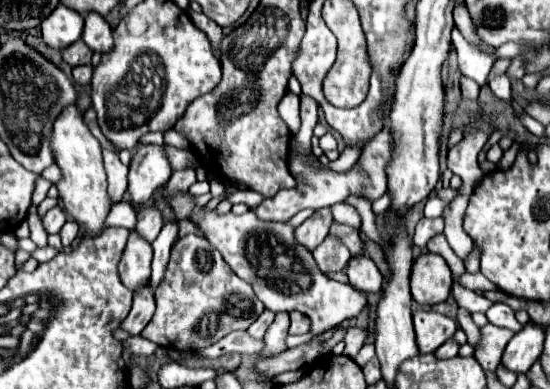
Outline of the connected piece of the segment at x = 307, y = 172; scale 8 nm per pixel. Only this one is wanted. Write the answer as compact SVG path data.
M388 126L376 134L366 146L364 146L364 152L358 160L358 164L350 170L350 172L344 172L344 174L338 174L338 172L330 172L330 170L316 170L316 168L310 168L302 162L300 156L292 156L290 158L290 170L296 174L296 182L298 186L294 190L280 190L276 196L272 198L266 198L254 212L258 214L258 218L262 220L274 220L274 222L286 222L290 220L296 212L304 210L304 208L326 208L326 206L332 206L336 202L344 202L344 198L348 194L362 194L366 196L368 200L376 200L380 198L384 192L386 192L386 164L392 156L392 136L390 136L390 130Z

